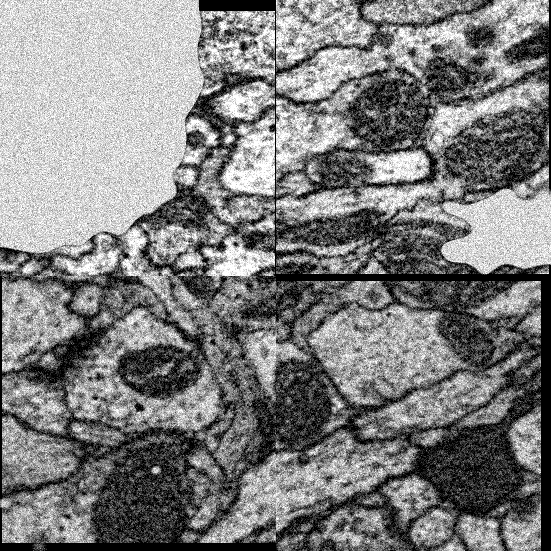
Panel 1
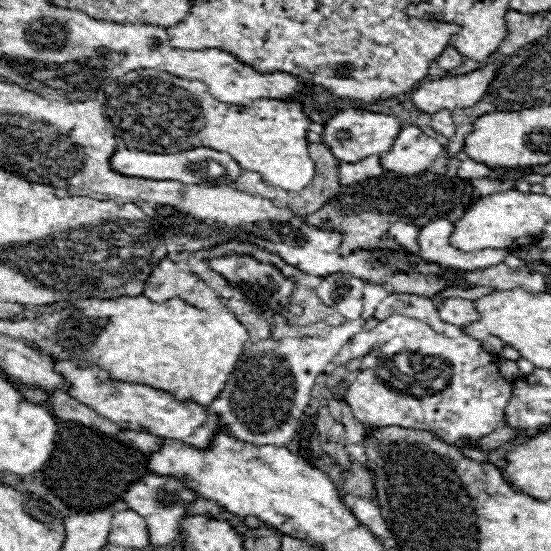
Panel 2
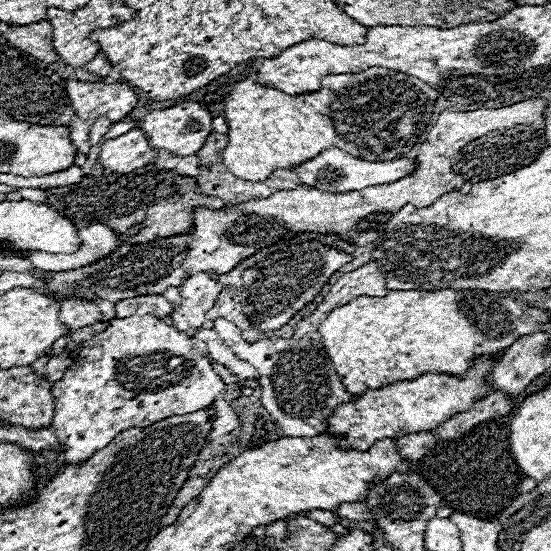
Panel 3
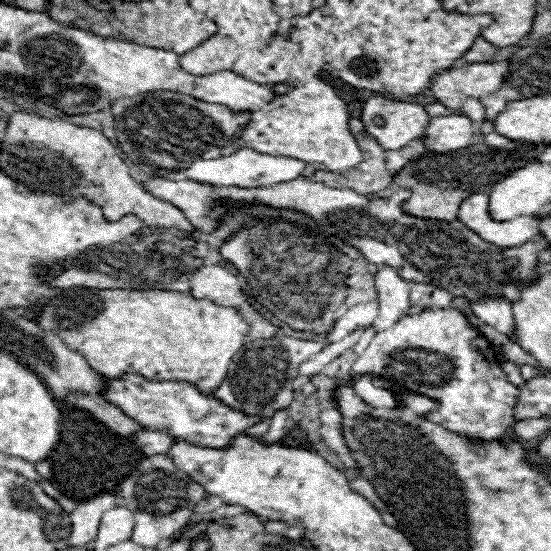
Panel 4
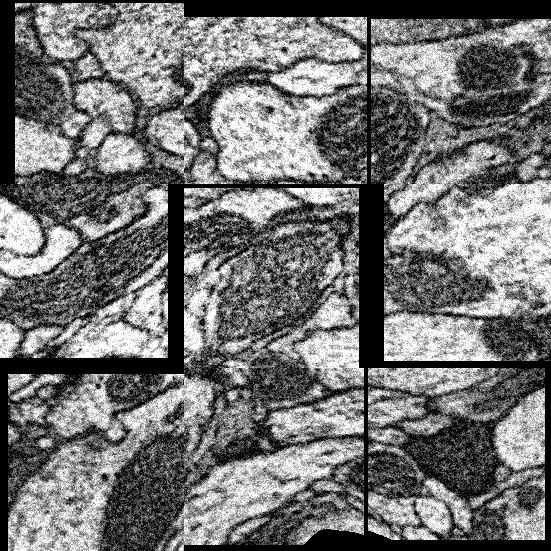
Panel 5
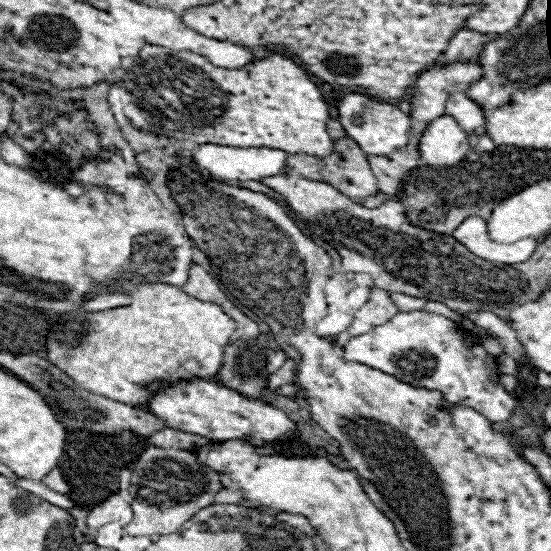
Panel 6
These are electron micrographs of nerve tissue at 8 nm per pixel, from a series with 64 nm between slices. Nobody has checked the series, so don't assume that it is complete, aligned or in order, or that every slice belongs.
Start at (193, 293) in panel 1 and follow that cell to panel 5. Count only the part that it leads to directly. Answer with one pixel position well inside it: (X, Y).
(145, 309)

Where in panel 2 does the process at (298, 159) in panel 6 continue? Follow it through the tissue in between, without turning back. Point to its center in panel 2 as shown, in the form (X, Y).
(325, 185)

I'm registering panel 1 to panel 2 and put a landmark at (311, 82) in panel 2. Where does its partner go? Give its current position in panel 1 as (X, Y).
(227, 89)

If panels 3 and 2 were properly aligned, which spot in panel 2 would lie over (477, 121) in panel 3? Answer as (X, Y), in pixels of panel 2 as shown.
(62, 115)

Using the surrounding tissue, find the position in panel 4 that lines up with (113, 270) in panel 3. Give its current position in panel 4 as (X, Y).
(456, 251)

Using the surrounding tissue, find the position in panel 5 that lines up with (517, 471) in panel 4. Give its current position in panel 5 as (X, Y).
(58, 481)

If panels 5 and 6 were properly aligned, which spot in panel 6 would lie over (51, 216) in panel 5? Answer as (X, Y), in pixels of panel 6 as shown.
(475, 208)

